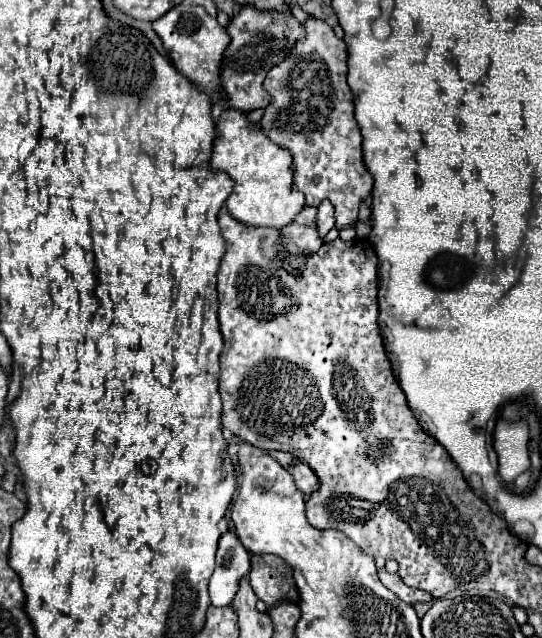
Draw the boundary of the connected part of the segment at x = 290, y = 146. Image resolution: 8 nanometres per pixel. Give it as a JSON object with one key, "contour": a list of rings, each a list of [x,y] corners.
{"contour":[[[310,17],[304,25],[306,39],[298,41],[292,55],[276,65],[264,81],[264,89],[272,95],[272,103],[266,107],[260,127],[274,143],[292,153],[294,185],[306,195],[306,205],[320,205],[322,199],[330,199],[336,207],[336,227],[342,229],[358,219],[360,201],[370,195],[374,181],[362,159],[362,135],[354,117],[354,95],[346,83],[348,47],[324,21]]]}

